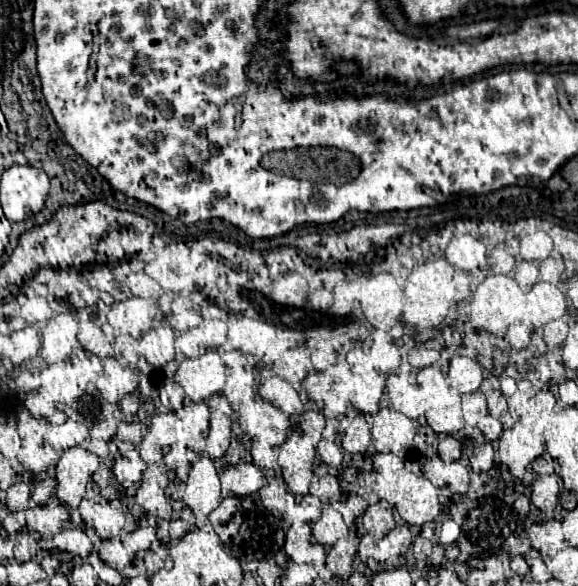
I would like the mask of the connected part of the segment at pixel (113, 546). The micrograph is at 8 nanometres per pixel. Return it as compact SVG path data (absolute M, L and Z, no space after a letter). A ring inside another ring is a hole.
M107 540L99 546L99 554L101 554L101 560L107 562L109 566L123 570L127 564L133 562L135 552L131 548L127 548L121 540Z

